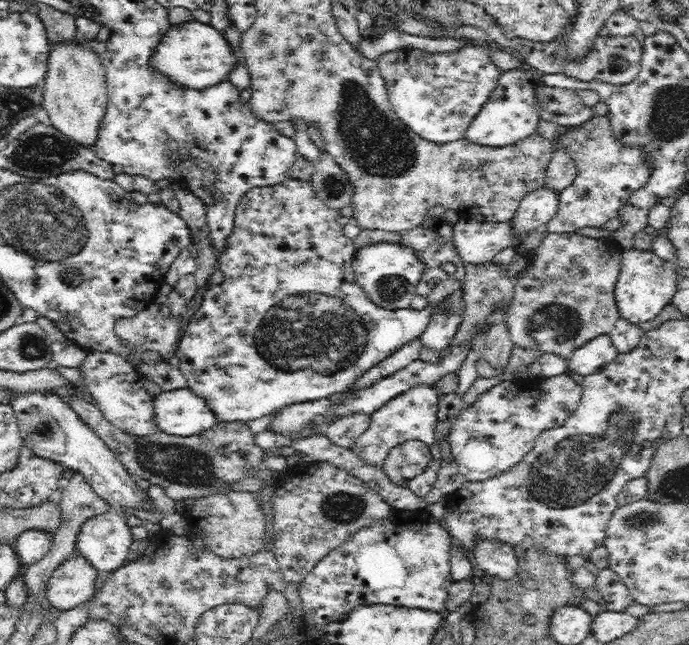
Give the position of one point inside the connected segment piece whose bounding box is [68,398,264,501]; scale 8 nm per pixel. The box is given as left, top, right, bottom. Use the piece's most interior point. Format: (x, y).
(184, 467)

